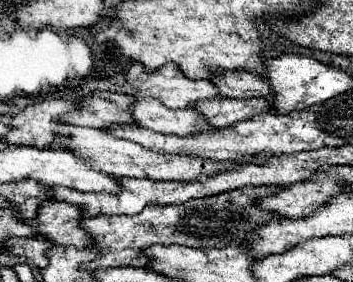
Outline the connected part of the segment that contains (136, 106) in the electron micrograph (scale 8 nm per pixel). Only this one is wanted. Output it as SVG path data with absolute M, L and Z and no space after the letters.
M137 96L131 104L131 114L133 120L149 128L153 132L161 134L179 134L179 136L189 136L195 132L211 132L213 128L203 120L201 114L195 110L171 110L163 106L157 98L145 98Z

